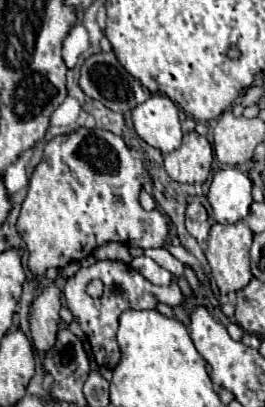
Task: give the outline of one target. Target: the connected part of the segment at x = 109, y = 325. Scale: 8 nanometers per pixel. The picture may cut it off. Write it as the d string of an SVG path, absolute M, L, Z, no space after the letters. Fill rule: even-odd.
M108 260L96 262L90 268L80 268L78 274L68 278L64 296L66 296L66 306L70 308L74 318L80 322L84 334L88 336L88 340L92 344L92 354L94 354L96 362L110 370L114 370L120 362L120 348L116 342L116 332L118 332L118 318L122 312L126 312L126 310L156 310L158 302L164 302L174 308L174 306L180 306L184 300L178 284L170 284L168 288L154 286L140 272L136 272L130 264L108 262ZM96 278L102 280L102 284L104 284L104 294L100 298L92 298L86 292L88 284Z

